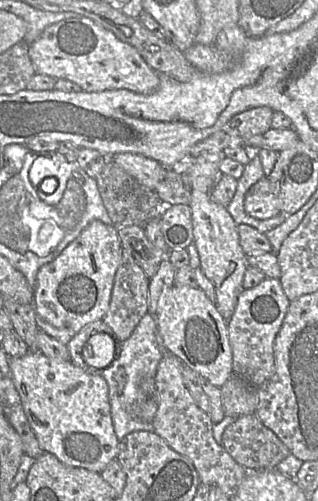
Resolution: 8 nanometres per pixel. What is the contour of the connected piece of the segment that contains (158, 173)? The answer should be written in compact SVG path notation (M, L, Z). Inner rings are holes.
M124 152L109 158L140 184L155 189L165 175L165 167L157 161L143 155Z

